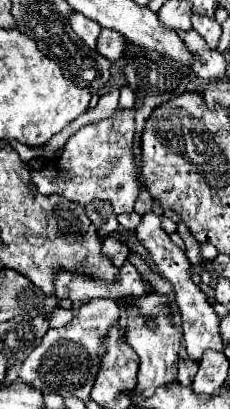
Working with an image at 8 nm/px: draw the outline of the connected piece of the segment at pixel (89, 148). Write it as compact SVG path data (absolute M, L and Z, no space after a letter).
M134 108L132 110L116 110L112 118L106 118L98 124L88 124L84 128L80 128L76 134L72 134L62 150L62 154L58 156L56 164L42 168L42 172L34 172L32 170L32 180L38 188L38 192L42 194L60 194L66 200L78 202L82 206L88 206L94 200L108 200L114 206L116 214L122 212L132 212L134 210L134 202L138 196L138 176L136 176L136 166L134 166L134 156L132 156L132 140L134 140Z

